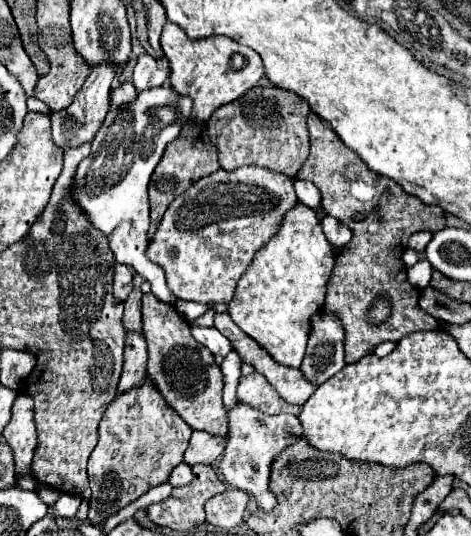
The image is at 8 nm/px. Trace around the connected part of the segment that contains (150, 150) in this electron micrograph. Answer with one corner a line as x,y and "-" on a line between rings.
152,88
138,94
130,104
110,110
100,132
92,140
92,154
78,164
72,182
74,204
86,214
88,222
100,230
112,248
116,262
132,266
144,280
152,284
152,292
162,302
176,302
176,296
166,286
164,270
148,260
148,226
150,226
150,206
148,206
148,182
162,158
168,142
172,142
184,122
188,120
192,100
180,96
172,88

